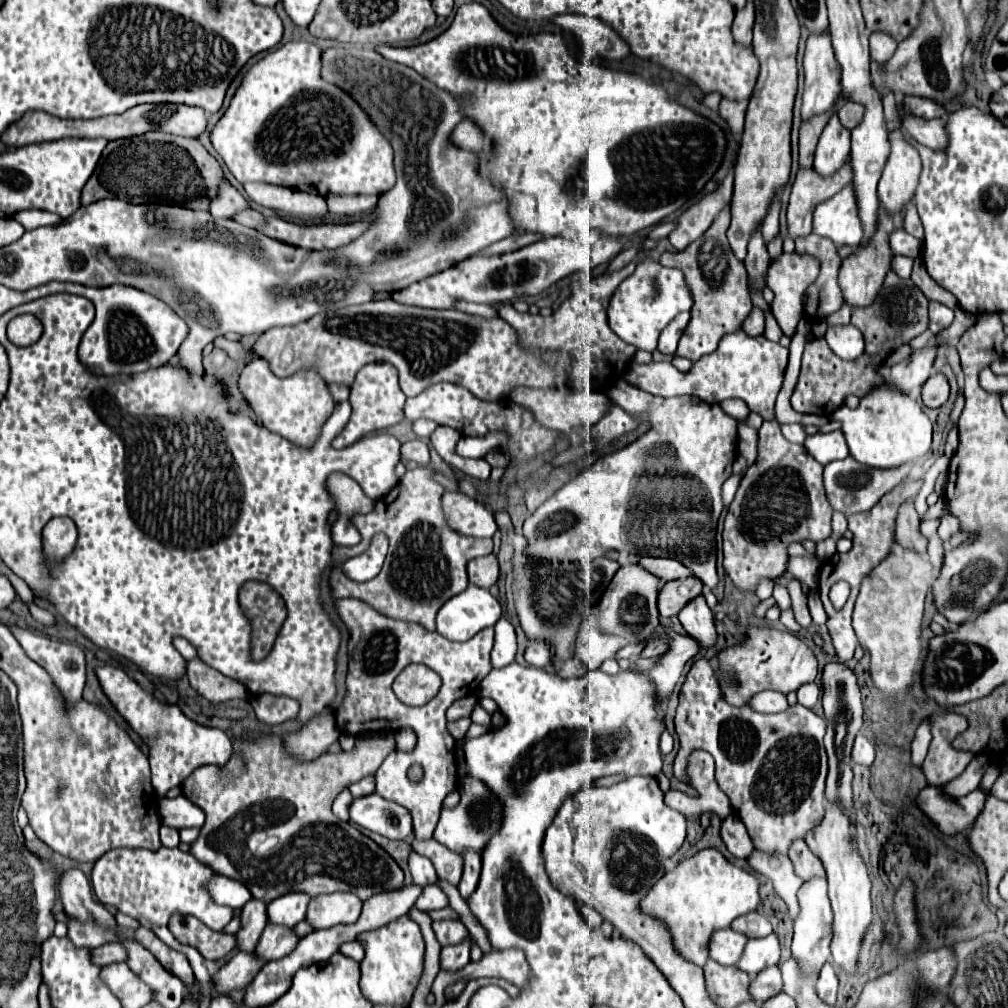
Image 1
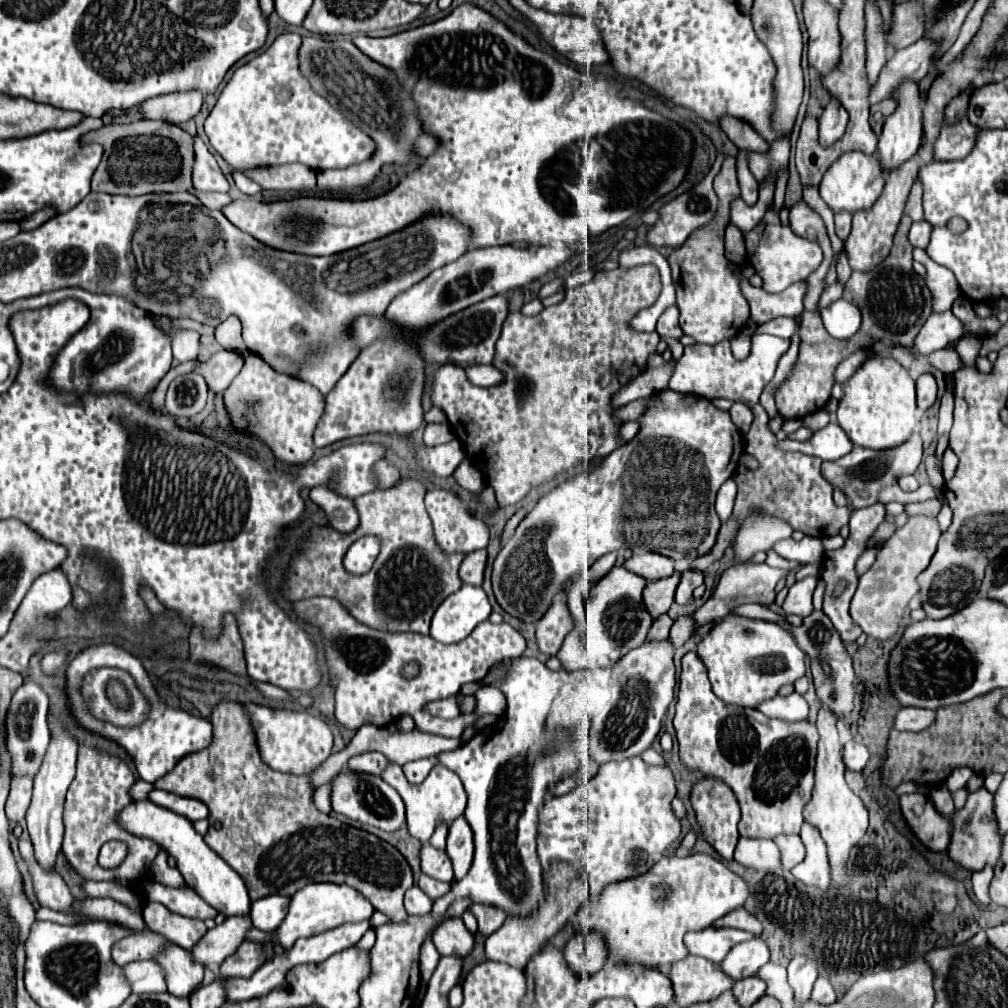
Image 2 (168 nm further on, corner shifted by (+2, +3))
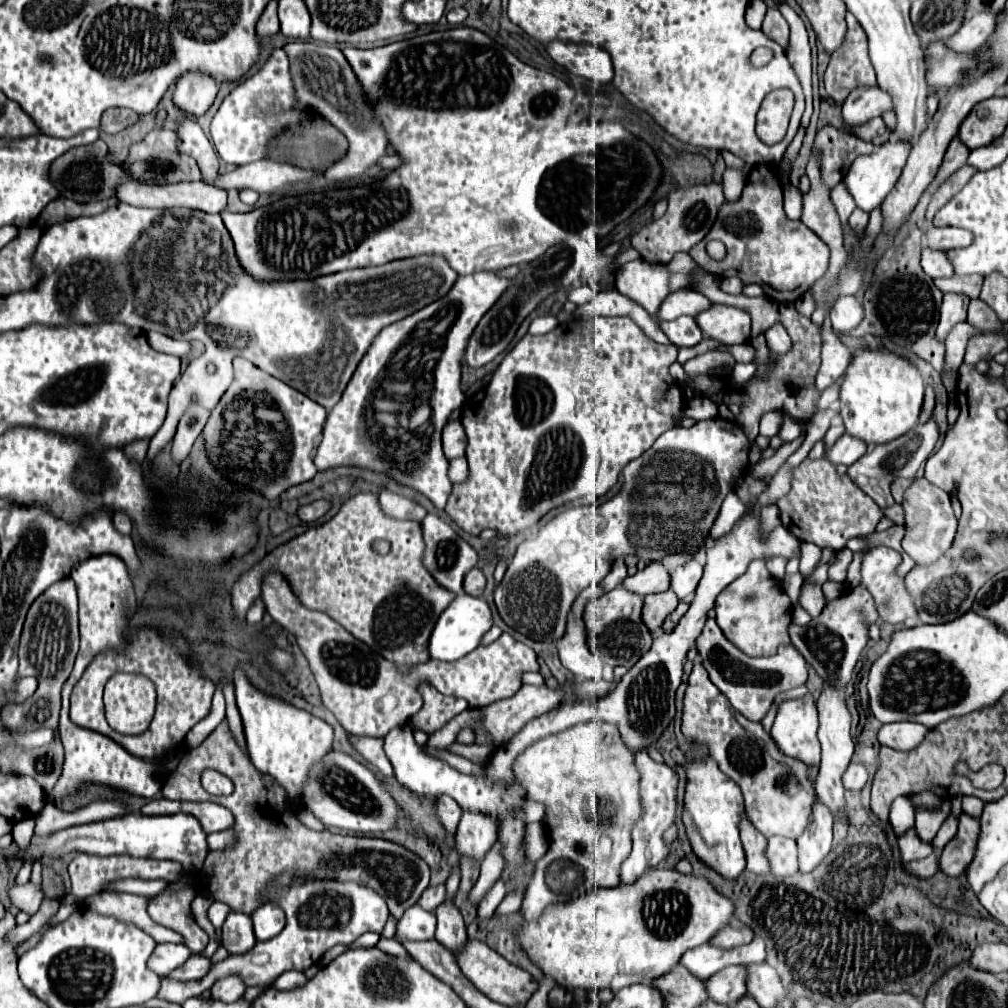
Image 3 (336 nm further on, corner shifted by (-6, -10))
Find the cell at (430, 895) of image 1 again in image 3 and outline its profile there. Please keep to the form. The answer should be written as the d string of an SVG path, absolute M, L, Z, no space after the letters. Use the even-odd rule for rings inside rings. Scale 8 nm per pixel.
M414 905L414 907L406 909L402 919L398 921L396 939L398 941L400 939L414 939L414 941L434 939L434 931L436 931L436 917L434 917L434 913Z

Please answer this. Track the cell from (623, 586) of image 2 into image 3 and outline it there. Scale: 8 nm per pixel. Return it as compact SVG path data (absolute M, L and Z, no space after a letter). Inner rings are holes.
M622 585L612 589L610 593L604 593L598 599L592 599L586 605L584 621L586 621L586 633L588 633L588 643L592 651L602 653L604 663L616 667L632 667L652 645L652 635L648 627L642 623L642 605L644 599L632 591L626 591Z

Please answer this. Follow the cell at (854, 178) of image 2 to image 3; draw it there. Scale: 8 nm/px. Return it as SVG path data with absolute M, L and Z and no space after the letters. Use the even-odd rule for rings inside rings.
M896 141L896 143L884 143L882 147L874 149L870 155L860 155L856 157L856 161L852 163L850 171L844 177L844 185L848 189L848 193L852 195L852 199L856 201L856 207L862 209L864 213L870 213L872 209L880 207L880 203L886 199L886 195L894 189L894 183L898 181L902 167L906 165L906 157L910 153L910 145L904 141Z

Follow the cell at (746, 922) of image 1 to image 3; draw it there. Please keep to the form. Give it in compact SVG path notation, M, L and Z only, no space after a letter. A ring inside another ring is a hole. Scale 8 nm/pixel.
M720 931L718 935L714 935L710 939L712 945L722 947L722 949L730 949L730 947L738 947L738 945L746 945L752 941L752 931Z

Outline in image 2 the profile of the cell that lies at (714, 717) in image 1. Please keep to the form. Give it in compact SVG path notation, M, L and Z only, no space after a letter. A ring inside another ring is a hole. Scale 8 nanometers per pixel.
M688 652L682 658L680 690L674 716L676 738L680 744L680 760L688 770L698 770L706 776L722 778L736 794L742 808L742 818L738 830L748 838L774 838L778 834L798 834L802 826L802 810L810 800L814 788L814 762L818 730L812 722L778 722L766 718L754 708L724 704L710 686L706 668L696 652Z

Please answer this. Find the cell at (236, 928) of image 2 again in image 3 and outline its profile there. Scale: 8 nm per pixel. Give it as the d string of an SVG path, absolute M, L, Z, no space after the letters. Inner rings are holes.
M192 955L182 967L178 967L174 973L170 973L172 979L178 981L194 981L194 979L202 979L210 973L212 969L212 959L204 957L204 955Z

